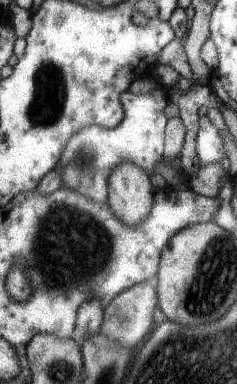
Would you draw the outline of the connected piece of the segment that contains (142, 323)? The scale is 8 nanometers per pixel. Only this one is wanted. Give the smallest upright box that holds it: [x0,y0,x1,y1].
[98,281,157,348]

